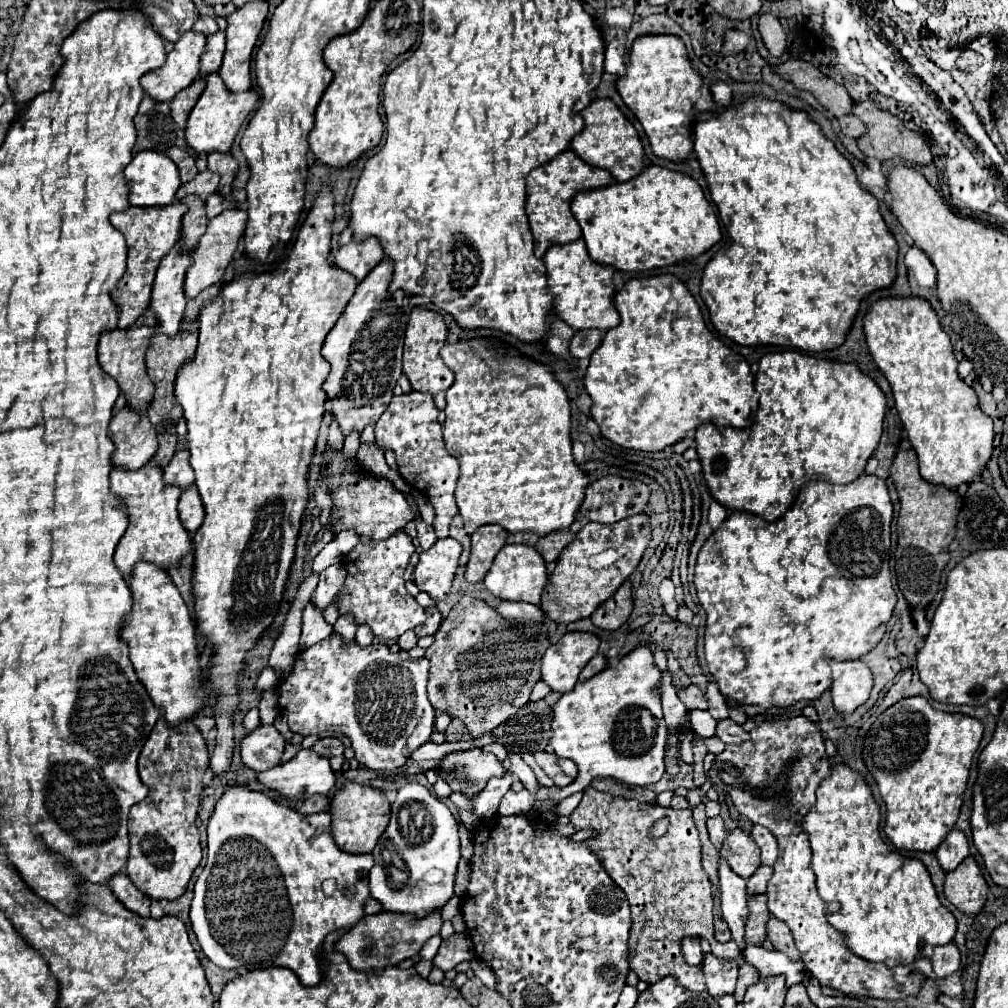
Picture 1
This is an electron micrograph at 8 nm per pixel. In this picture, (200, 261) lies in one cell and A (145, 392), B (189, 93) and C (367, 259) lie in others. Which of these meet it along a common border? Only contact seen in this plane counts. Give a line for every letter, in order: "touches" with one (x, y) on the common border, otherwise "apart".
A: apart
B: apart
C: apart

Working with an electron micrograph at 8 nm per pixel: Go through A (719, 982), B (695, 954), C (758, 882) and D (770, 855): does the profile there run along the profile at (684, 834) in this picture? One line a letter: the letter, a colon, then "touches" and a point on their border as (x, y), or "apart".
A: touches (703, 976)
B: touches (681, 951)
C: apart
D: apart

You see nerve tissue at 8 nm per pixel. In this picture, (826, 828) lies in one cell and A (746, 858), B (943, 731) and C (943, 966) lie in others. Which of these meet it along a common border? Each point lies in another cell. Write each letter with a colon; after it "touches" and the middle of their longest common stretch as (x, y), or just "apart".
A: apart
B: touches (896, 848)
C: touches (937, 947)

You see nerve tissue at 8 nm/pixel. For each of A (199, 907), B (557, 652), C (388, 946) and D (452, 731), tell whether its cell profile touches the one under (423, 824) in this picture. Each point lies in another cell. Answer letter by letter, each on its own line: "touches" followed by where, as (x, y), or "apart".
A: touches (368, 874)
B: apart
C: touches (412, 912)
D: apart

